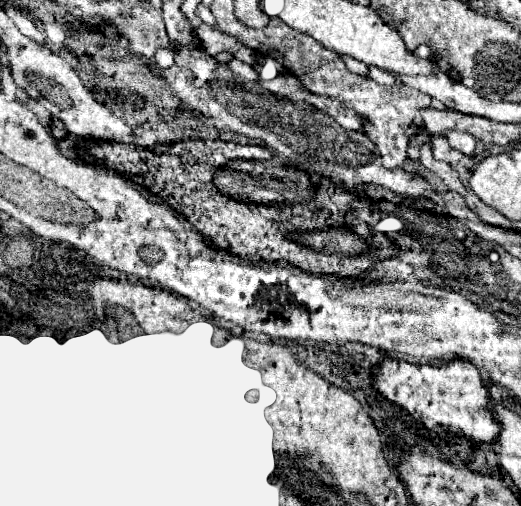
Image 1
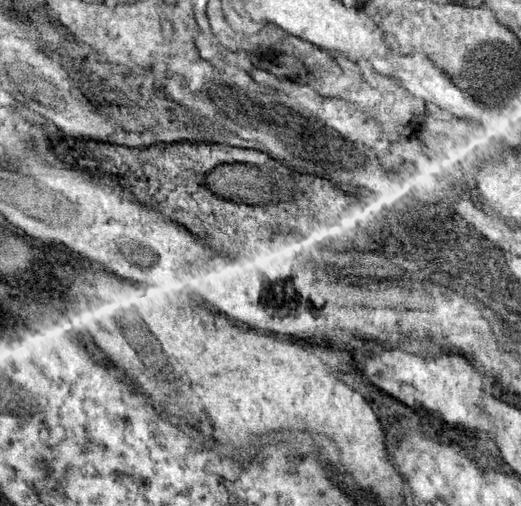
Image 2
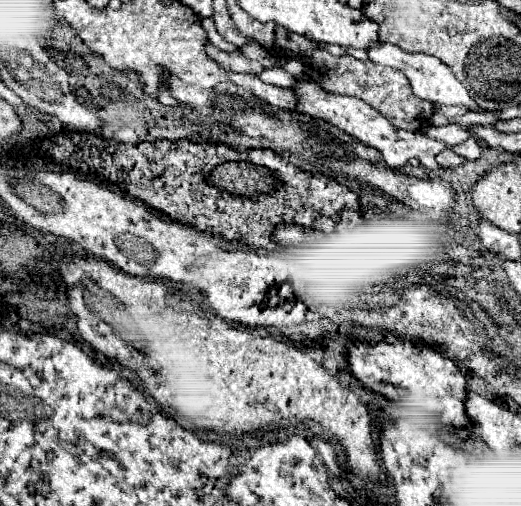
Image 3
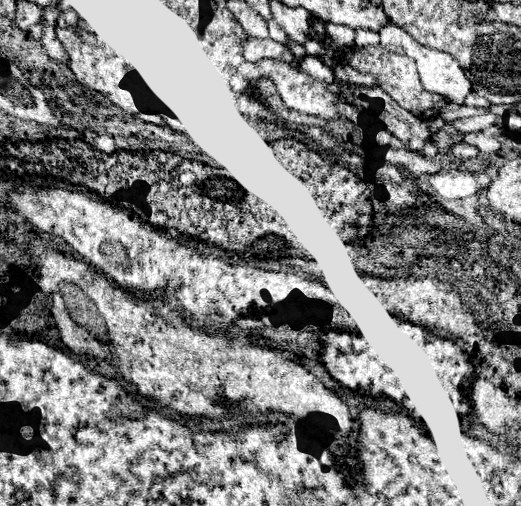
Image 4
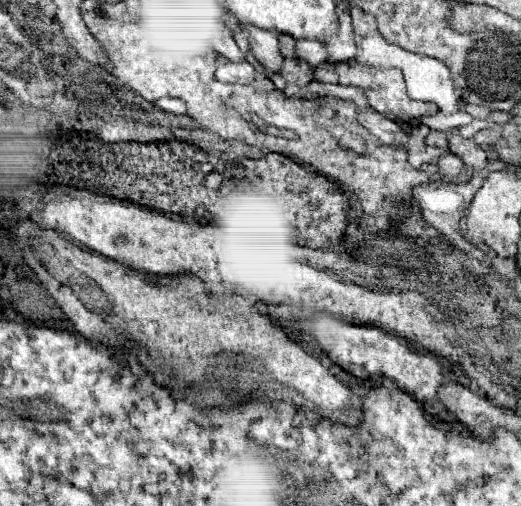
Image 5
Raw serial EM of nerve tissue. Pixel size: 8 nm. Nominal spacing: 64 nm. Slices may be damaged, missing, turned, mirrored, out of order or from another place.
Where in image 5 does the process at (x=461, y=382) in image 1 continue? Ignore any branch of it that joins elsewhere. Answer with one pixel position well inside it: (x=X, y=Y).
(x=362, y=350)

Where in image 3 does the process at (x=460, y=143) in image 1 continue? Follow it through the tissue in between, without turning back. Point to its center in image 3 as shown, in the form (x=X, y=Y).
(x=469, y=150)

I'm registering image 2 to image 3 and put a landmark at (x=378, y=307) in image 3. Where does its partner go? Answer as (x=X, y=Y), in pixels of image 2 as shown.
(x=383, y=304)

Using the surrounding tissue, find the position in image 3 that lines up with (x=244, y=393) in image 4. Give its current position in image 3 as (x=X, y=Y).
(x=257, y=384)

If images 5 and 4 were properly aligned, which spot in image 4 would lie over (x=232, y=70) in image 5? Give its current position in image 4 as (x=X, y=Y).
(x=261, y=51)

